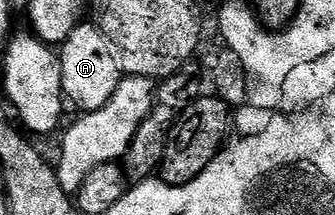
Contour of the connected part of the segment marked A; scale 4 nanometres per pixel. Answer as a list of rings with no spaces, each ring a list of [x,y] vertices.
[[[85,22],[77,26],[59,47],[61,89],[64,98],[72,106],[74,103],[75,106],[81,107],[82,112],[94,111],[107,105],[123,78],[119,56],[109,38],[92,22]]]

